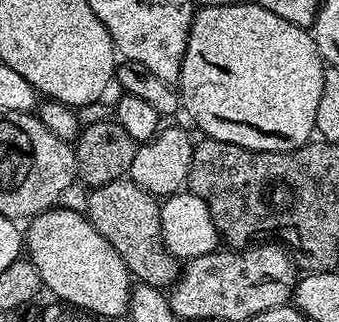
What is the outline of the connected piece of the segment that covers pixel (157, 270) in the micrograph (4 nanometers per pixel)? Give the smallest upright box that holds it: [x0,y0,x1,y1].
[85,179,181,290]

